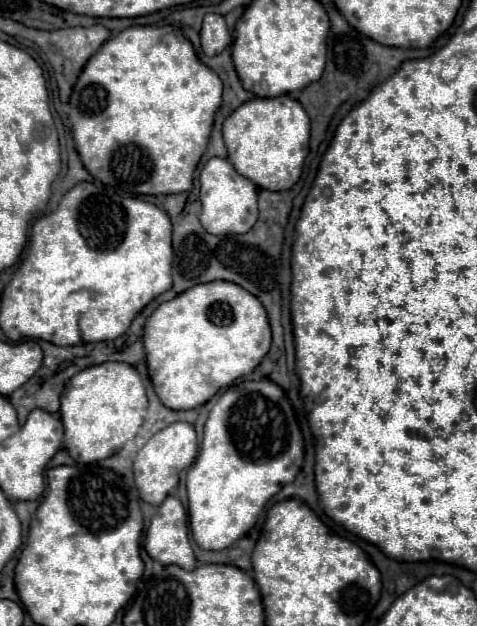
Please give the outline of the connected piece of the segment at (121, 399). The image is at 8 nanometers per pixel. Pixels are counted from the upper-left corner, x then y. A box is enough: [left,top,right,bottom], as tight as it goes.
[61,362,147,464]

